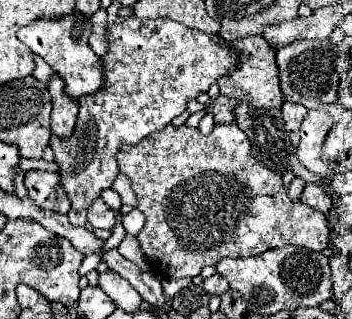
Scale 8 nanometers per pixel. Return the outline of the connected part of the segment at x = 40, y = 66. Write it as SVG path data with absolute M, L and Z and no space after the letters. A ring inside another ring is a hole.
M36 55L36 69L34 69L34 73L32 73L38 81L42 81L42 83L48 83L50 81L50 77L54 75L54 71L52 71L52 67L42 59L42 57L38 57Z

